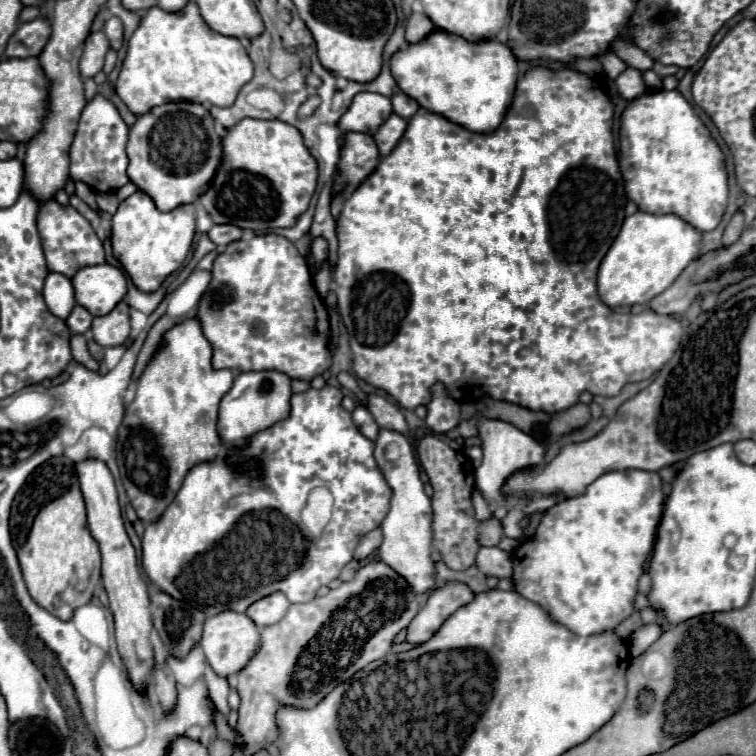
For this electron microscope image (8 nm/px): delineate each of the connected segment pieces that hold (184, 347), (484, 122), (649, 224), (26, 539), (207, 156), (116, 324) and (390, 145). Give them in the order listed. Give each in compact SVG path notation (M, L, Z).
M190 318L164 334L164 348L154 354L152 362L136 382L136 398L126 408L124 420L118 430L118 466L126 494L144 524L156 522L172 504L190 468L222 456L224 448L220 446L220 438L216 432L218 404L222 396L232 388L234 374L230 370L214 370L210 366L210 358L210 342L202 336L198 320Z
M436 30L426 40L422 40L422 44L410 44L406 50L398 50L392 56L392 76L398 84L398 88L406 96L414 98L428 112L440 114L446 120L450 120L470 132L490 134L500 126L500 122L504 120L504 114L512 102L516 80L518 80L518 62L514 58L512 50L506 44L500 44L498 40L470 44L460 36L452 36L442 30Z
M636 212L632 216L628 216L622 222L622 228L614 240L614 244L610 246L610 250L606 252L600 268L598 268L598 296L600 300L610 306L634 306L634 304L648 304L654 296L658 296L660 292L664 292L682 272L682 268L686 268L686 264L690 264L690 260L700 256L700 232L696 228L692 228L690 224L686 224L682 218L674 216L674 214L664 214L664 216L656 216L656 214L646 214L646 212Z
M70 484L66 492L58 492L54 500L46 500L30 524L26 536L18 536L18 560L28 586L30 596L54 612L62 620L70 620L78 606L84 606L92 598L92 590L100 580L100 552L86 524L86 508L80 492L80 484Z
M170 102L164 106L152 108L148 114L136 120L136 124L130 128L126 154L130 160L128 162L130 180L138 186L138 190L146 192L152 198L158 210L170 212L182 204L196 202L206 192L222 158L222 140L214 130L214 118L202 104Z
M122 300L116 304L116 308L106 316L96 316L92 320L92 334L94 340L108 348L108 346L120 346L130 336L130 314L128 304Z
M392 114L392 116L386 120L386 124L382 124L382 128L380 128L380 130L376 132L376 136L374 136L374 142L376 142L376 146L378 146L380 158L388 156L388 154L394 150L394 146L396 146L398 140L402 138L404 130L406 130L406 120L402 120L402 118L396 116L396 114Z

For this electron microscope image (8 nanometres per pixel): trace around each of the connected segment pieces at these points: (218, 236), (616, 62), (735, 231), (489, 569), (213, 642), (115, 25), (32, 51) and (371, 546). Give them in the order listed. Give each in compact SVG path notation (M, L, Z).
M218 224L218 226L214 226L210 232L208 232L208 236L210 236L210 240L214 242L214 244L218 244L218 246L226 246L226 244L230 244L230 242L234 242L234 240L240 240L242 238L242 228L238 228L238 226L234 226L234 224Z
M606 52L606 54L602 54L602 56L598 56L598 60L602 62L602 66L604 66L604 70L606 70L606 74L614 80L614 78L618 78L618 74L622 74L628 66L614 54L614 52Z
M736 212L734 216L732 216L732 220L728 222L728 226L726 226L726 232L724 232L724 246L726 244L734 244L734 240L738 240L738 236L742 234L742 230L744 230L744 212Z
M482 548L486 552L478 552L476 566L486 576L496 578L512 578L512 558L510 554L502 554L498 548Z
M224 610L224 612L216 614L216 616L206 618L200 646L202 646L204 654L206 654L206 660L212 666L212 670L218 676L228 678L230 674L240 672L250 662L250 658L258 652L258 648L260 648L258 626L246 614L238 614L238 612Z
M112 16L112 18L104 24L104 34L108 36L110 46L112 46L114 50L120 50L120 46L122 46L122 20L116 18L116 16Z
M38 16L36 20L30 22L22 22L16 32L12 34L12 38L8 40L6 46L6 56L8 58L32 58L32 56L40 56L40 52L44 50L48 38L50 38L50 20L48 16Z
M376 528L376 530L368 532L368 534L360 540L360 544L358 544L356 552L354 552L354 558L356 558L356 560L364 560L364 558L370 556L380 544L382 544L382 530Z

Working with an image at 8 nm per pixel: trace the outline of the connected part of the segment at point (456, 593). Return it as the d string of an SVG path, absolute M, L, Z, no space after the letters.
M450 582L444 588L436 588L426 606L416 614L416 618L406 628L406 642L422 644L438 632L442 622L454 614L462 604L468 604L474 598L474 592L466 584Z

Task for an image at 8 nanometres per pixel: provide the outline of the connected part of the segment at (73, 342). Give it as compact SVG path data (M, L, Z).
M74 334L70 338L70 350L72 350L72 358L80 364L86 364L88 368L98 368L98 362L88 354L88 348L86 348L86 338L82 334Z

